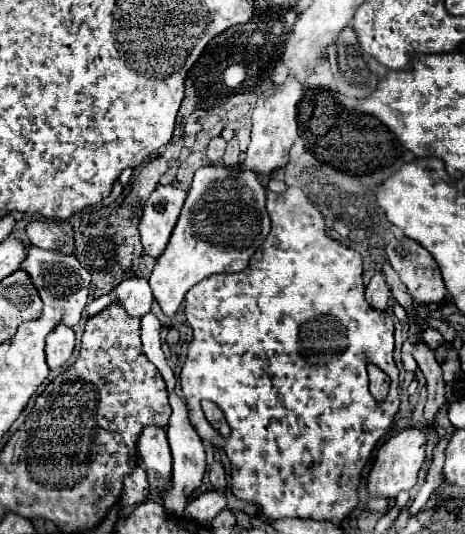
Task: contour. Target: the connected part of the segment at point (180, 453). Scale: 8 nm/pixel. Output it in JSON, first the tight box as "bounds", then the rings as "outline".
{"bounds":[160,393,206,515],"outline":[[[170,393],[170,407],[172,407],[172,415],[170,415],[170,423],[168,423],[168,441],[170,441],[170,449],[172,449],[172,457],[174,457],[174,467],[172,467],[170,487],[160,491],[160,497],[162,497],[164,509],[168,509],[170,513],[176,513],[176,515],[184,515],[188,497],[202,485],[202,477],[206,471],[206,457],[204,457],[202,439],[196,433],[196,429],[192,427],[190,419],[188,419],[186,403],[178,393]]]}

